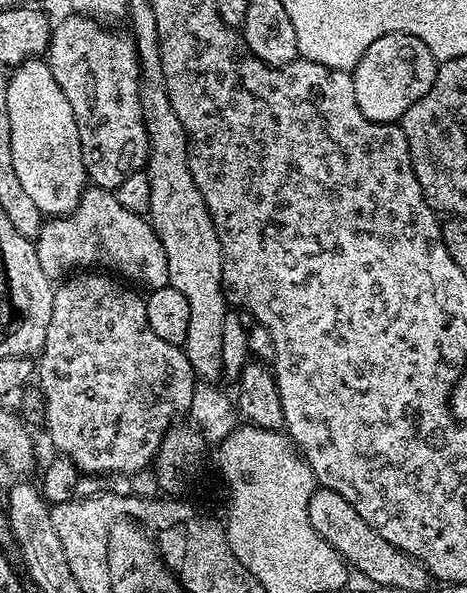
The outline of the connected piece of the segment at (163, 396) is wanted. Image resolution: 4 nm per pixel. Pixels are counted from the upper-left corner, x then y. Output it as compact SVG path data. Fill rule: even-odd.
M102 271L67 276L55 288L48 335L36 361L36 385L37 381L42 388L46 433L57 452L69 457L83 474L138 473L145 465L147 468L164 435L175 424L174 416L189 410L196 386L185 348L164 343L148 327L145 296L117 276Z

